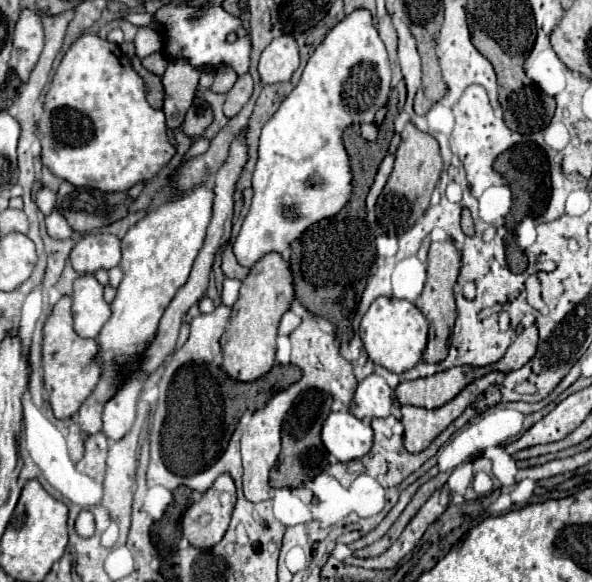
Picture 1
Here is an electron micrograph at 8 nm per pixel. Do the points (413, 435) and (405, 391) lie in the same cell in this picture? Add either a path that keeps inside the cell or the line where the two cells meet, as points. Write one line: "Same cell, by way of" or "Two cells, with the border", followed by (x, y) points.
Two cells, with the border (402, 405), (435, 410), (456, 398), (462, 392), (465, 384)

